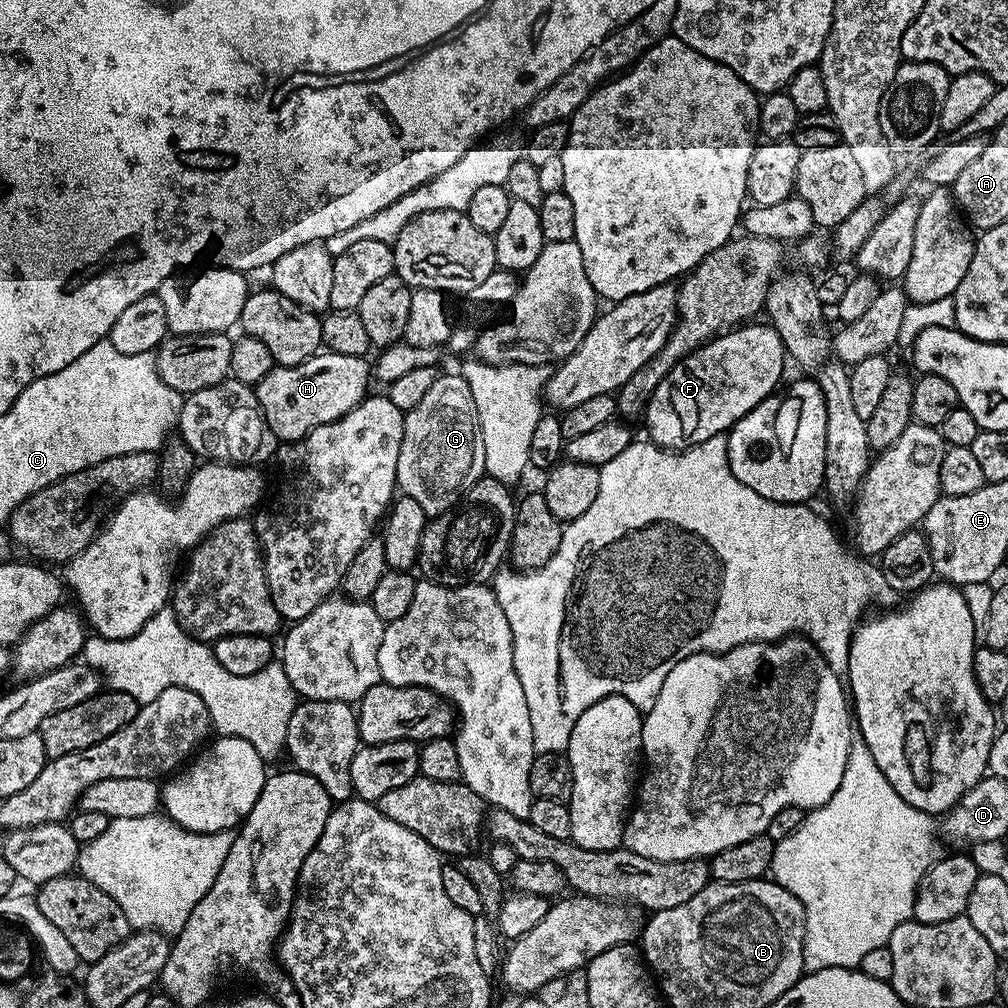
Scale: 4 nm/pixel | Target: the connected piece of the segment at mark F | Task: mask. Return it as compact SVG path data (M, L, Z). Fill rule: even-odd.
M748 322L714 337L658 382L658 390L654 390L642 417L651 443L665 450L698 446L706 438L727 433L754 406L777 391L776 383L784 376L784 343L771 324L756 323L760 322Z

